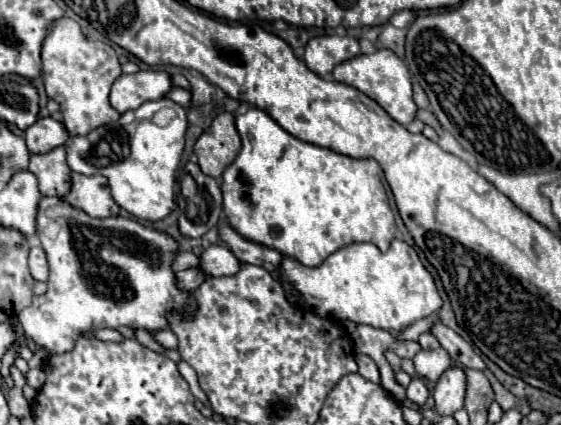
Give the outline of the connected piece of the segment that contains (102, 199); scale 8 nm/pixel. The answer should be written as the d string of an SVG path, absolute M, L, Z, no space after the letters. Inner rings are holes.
M72 173L72 191L64 197L70 205L86 211L90 217L114 217L118 205L114 203L104 177L86 177Z

